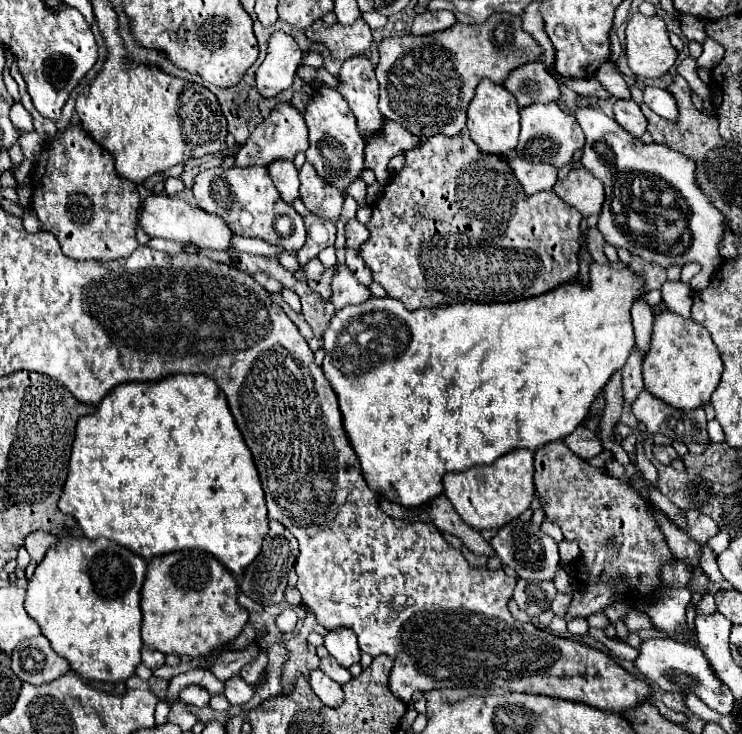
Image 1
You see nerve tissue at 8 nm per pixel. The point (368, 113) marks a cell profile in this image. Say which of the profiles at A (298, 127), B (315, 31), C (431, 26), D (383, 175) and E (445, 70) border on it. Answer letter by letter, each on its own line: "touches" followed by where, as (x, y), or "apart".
A: apart
B: touches (351, 57)
C: apart
D: touches (378, 133)
E: touches (378, 95)

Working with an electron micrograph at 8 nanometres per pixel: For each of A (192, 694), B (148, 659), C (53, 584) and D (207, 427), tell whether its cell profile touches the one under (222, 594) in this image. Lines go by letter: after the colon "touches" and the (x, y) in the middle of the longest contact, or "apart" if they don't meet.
A: apart
B: touches (154, 649)
C: touches (139, 604)
D: touches (198, 550)

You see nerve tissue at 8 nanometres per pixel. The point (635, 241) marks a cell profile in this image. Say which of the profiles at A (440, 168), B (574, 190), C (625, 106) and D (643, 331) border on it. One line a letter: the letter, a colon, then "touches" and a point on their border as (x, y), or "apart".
A: apart
B: touches (600, 182)
C: touches (625, 129)
D: apart

